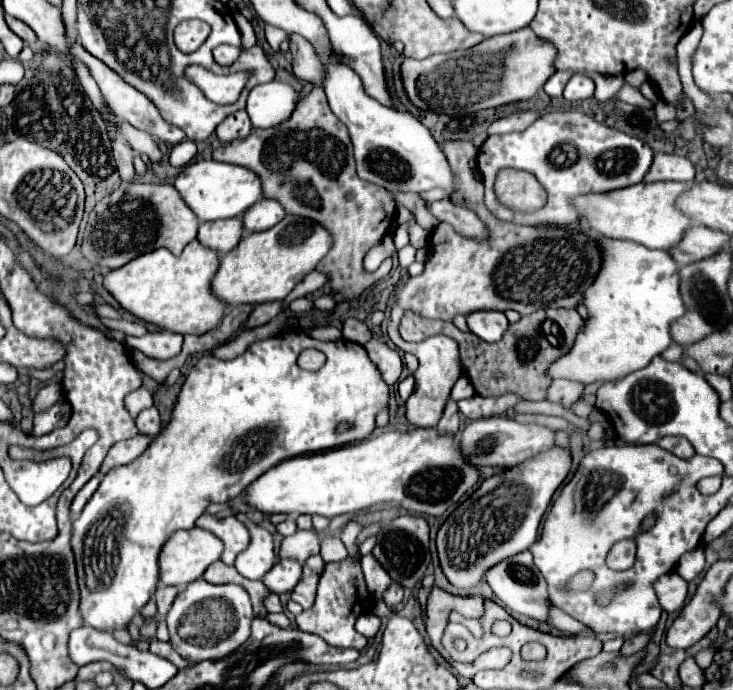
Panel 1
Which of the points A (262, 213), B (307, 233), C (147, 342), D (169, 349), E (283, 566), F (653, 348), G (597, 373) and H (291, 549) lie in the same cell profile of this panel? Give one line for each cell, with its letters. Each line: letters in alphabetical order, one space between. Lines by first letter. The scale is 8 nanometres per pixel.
A
B
C D
E
F G
H

